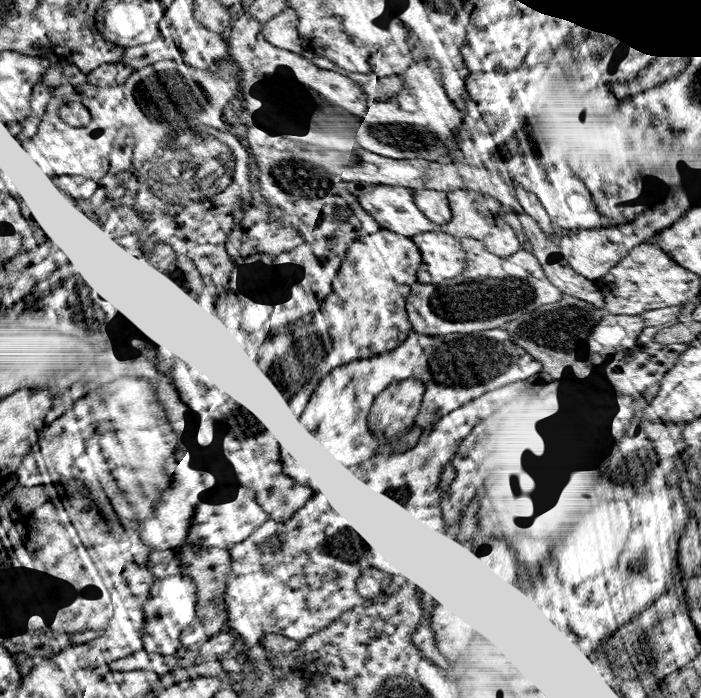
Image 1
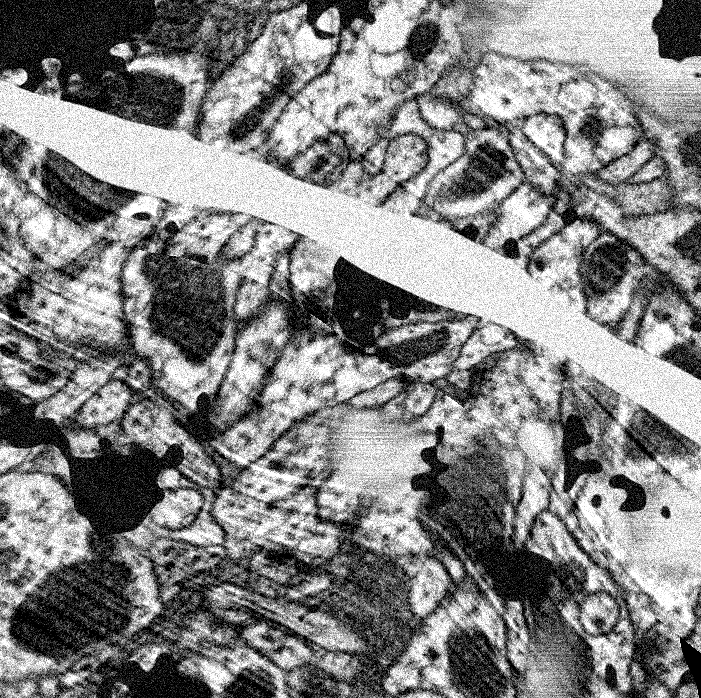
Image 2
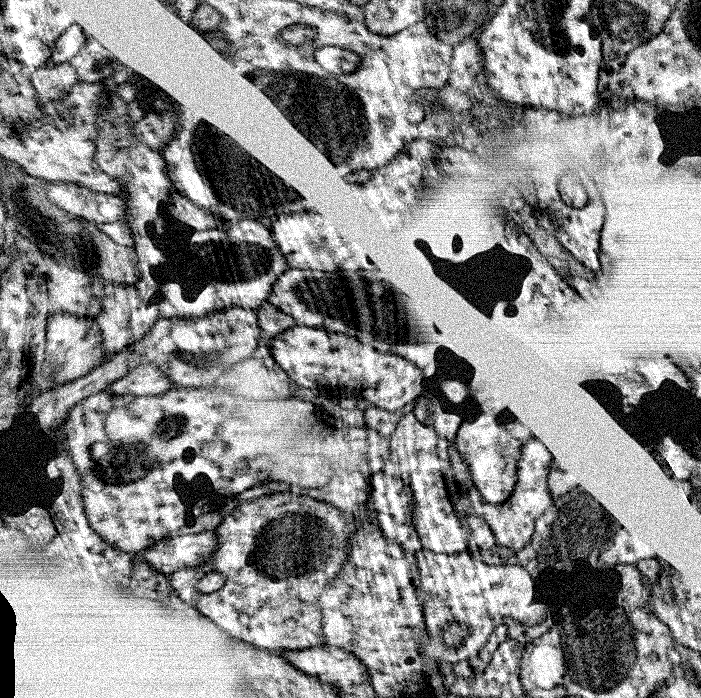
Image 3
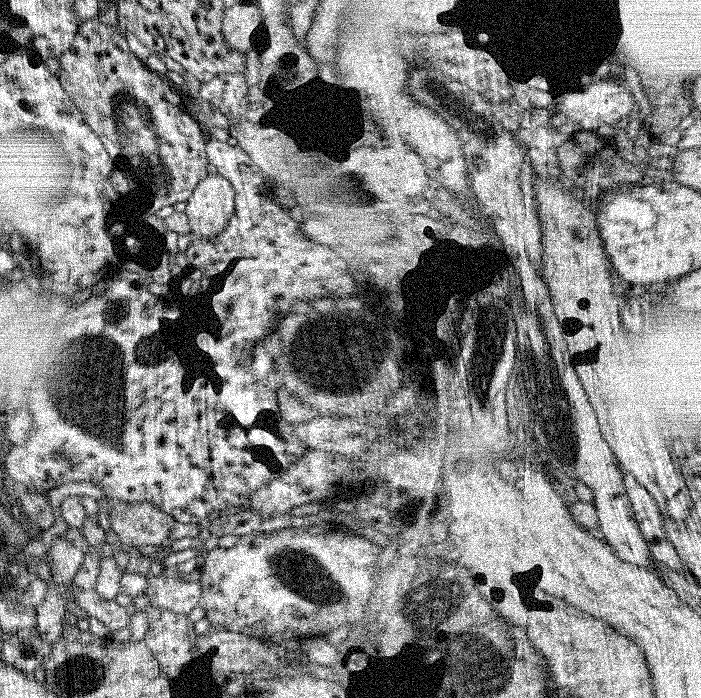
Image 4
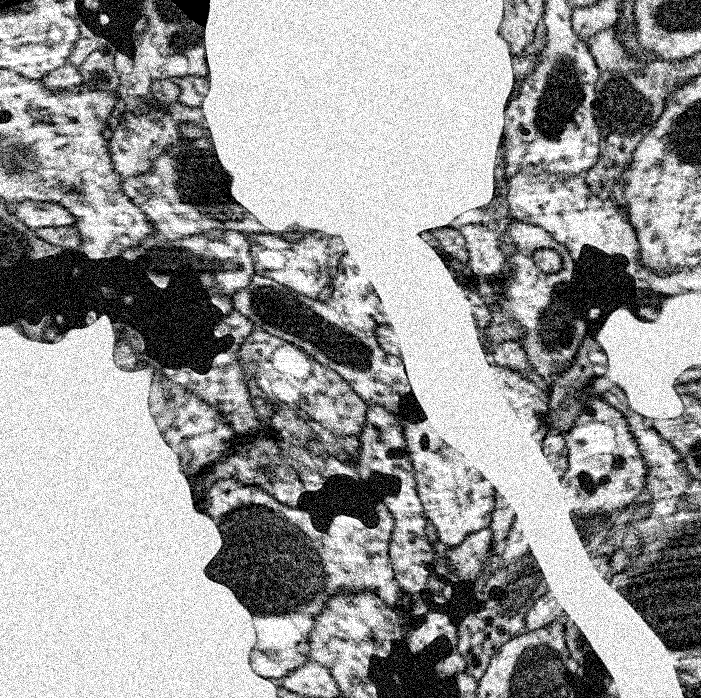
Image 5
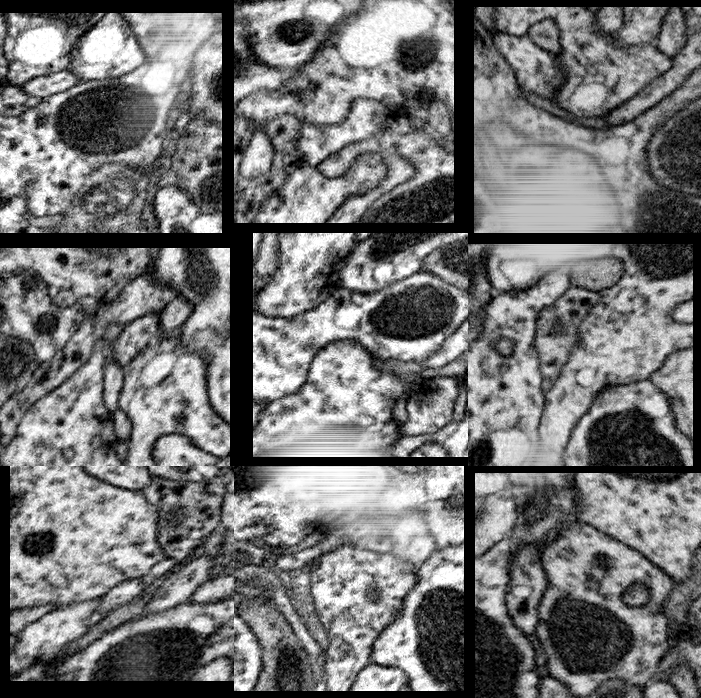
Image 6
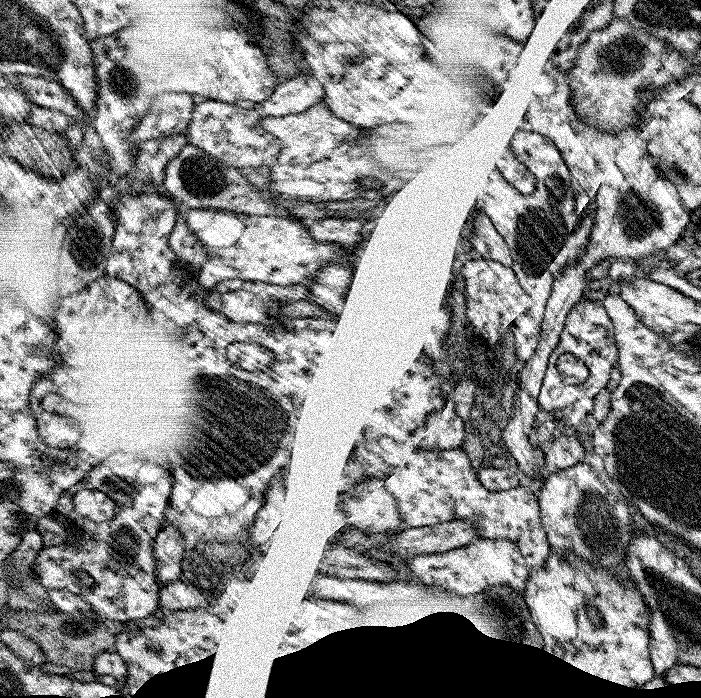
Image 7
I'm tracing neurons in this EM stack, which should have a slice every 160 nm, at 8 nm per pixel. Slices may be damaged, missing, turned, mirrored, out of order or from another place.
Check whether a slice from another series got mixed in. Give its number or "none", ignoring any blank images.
4

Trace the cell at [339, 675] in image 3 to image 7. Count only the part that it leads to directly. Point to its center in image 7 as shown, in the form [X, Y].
[372, 512]

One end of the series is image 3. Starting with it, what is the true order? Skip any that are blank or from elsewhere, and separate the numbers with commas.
3, 5, 7, 2, 6, 1

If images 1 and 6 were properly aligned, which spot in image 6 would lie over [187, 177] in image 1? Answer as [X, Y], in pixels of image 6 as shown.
[109, 202]

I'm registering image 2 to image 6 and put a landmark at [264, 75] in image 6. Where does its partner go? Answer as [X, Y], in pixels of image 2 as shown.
[316, 73]

